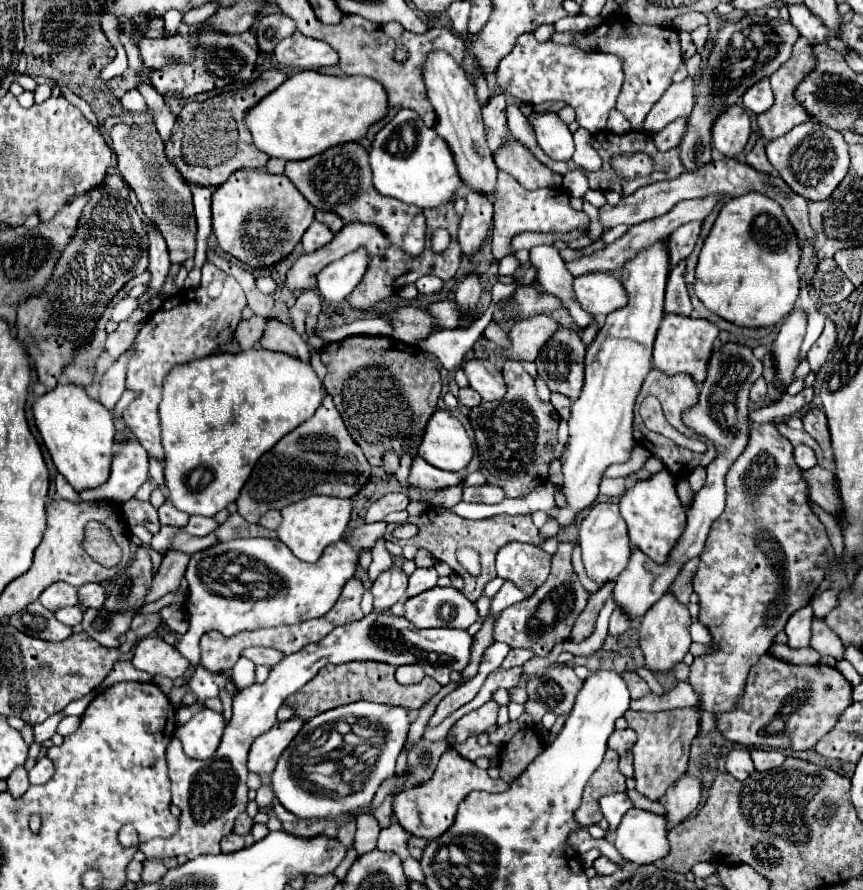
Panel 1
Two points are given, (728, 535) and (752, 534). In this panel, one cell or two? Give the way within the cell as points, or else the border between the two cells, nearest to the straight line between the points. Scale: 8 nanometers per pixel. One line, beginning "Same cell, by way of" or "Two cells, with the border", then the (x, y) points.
Same cell, by way of (735, 530)

